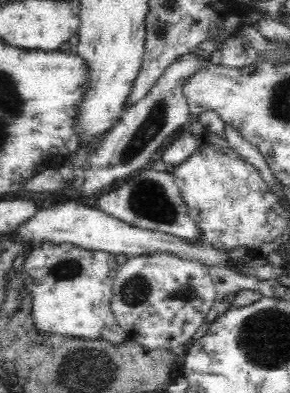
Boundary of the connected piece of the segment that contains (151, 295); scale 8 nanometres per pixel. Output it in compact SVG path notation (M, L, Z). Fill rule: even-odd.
M157 252L150 255L133 256L118 269L113 285L111 310L117 326L125 330L128 339L147 348L180 350L204 324L216 301L216 290L210 274L198 261L184 259L172 253Z

